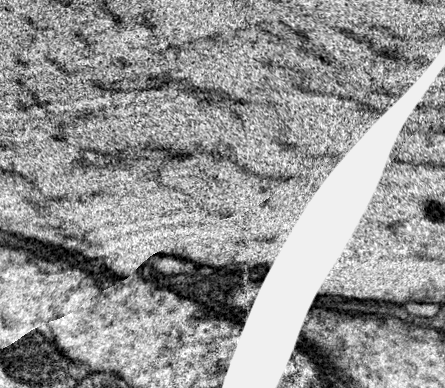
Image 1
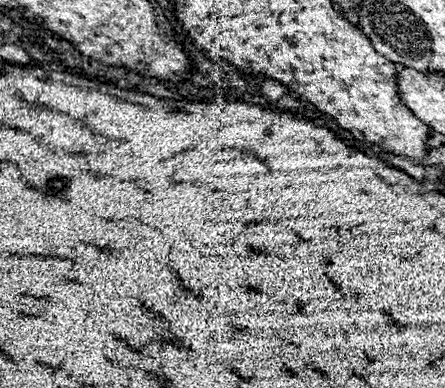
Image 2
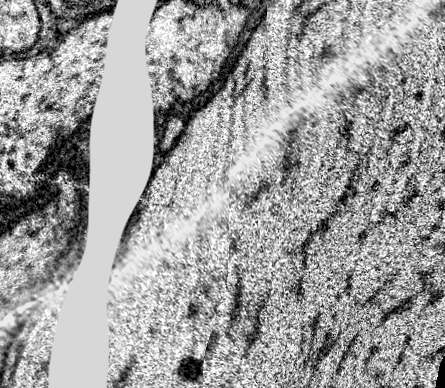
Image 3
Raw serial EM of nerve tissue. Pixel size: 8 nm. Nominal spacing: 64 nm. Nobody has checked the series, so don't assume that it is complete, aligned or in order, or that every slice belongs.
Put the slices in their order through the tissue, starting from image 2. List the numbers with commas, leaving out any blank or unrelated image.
2, 3, 1

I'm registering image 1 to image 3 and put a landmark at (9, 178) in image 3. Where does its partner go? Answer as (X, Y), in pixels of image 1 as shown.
(305, 380)

